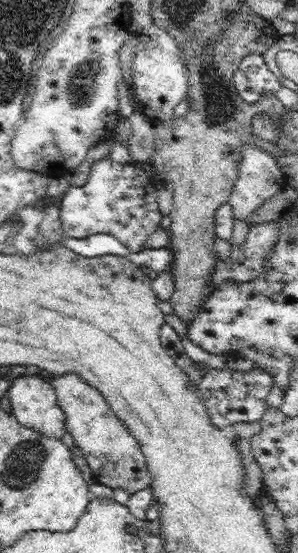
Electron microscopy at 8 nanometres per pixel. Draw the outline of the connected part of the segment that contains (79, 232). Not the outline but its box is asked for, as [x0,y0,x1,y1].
[59,157,163,255]

